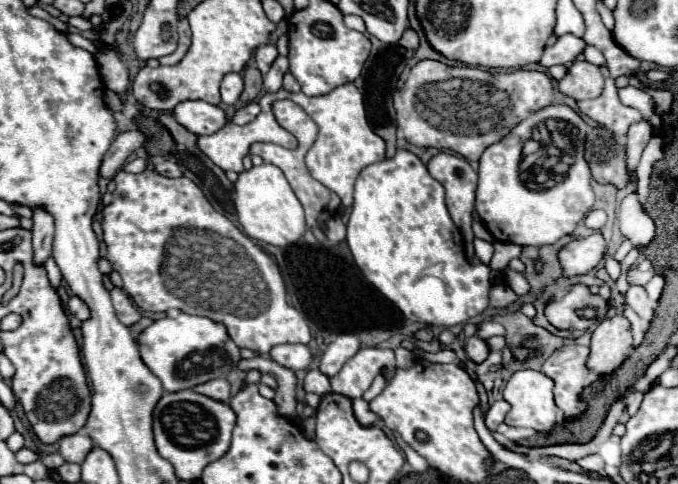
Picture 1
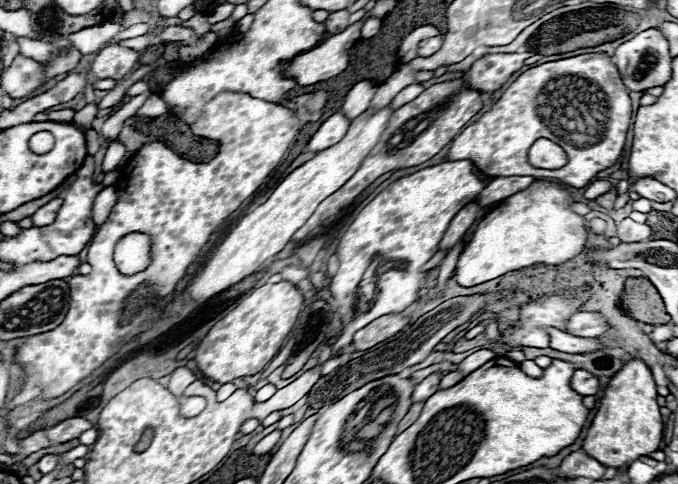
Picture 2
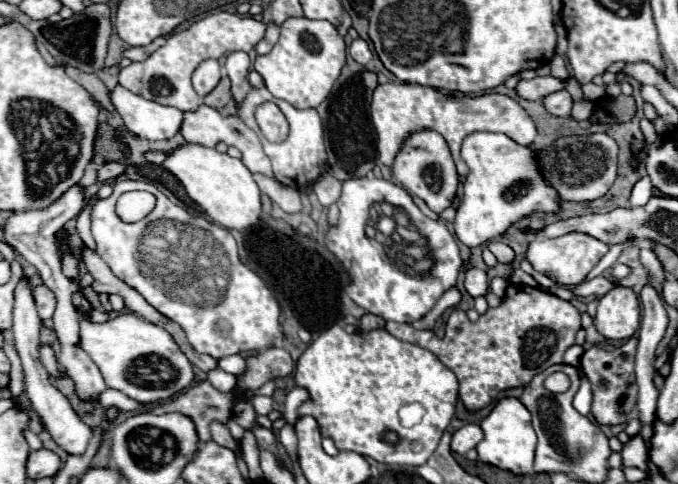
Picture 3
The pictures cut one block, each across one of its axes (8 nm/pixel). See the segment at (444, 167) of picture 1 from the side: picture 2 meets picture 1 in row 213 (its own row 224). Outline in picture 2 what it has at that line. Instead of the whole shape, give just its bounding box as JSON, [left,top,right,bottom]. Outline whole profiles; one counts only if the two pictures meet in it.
[438,202,478,254]

